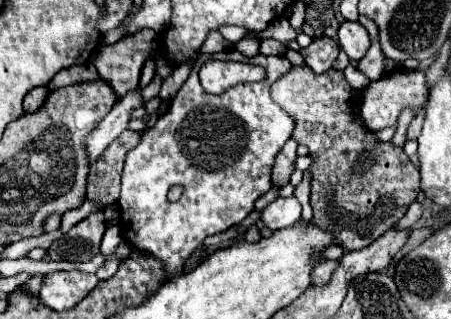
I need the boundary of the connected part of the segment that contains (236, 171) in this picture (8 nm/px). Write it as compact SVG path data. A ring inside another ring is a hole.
M236 49L212 53L212 55L206 53L198 55L198 59L192 65L188 81L176 93L170 109L156 121L154 127L148 127L142 133L140 143L126 155L126 165L122 171L122 191L118 199L118 205L122 209L120 215L122 235L136 249L146 251L154 259L158 259L162 263L162 271L168 281L182 275L184 261L192 255L192 249L196 249L196 245L200 245L210 235L218 235L230 229L232 225L242 223L248 217L248 213L254 211L254 201L272 187L270 175L272 175L274 159L284 147L284 143L292 137L296 121L290 113L286 113L280 105L274 103L270 95L270 87L290 69L292 65L284 55L268 55L268 57L256 55L250 59L238 53ZM208 59L256 63L268 69L268 77L258 83L238 83L232 89L224 91L222 95L210 95L200 87L198 81L198 69ZM172 185L184 187L184 195L176 203L166 201L168 189Z

